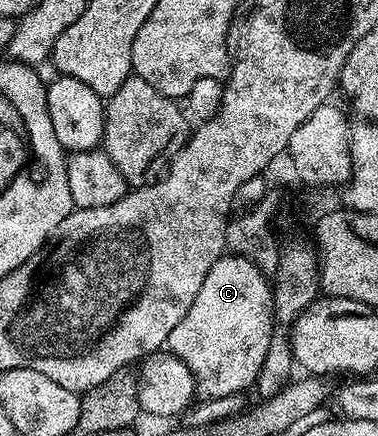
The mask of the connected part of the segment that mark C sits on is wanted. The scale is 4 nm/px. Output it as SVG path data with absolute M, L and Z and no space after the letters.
M225 253L218 261L212 265L210 272L206 272L206 280L202 280L202 288L198 292L198 296L194 296L194 304L190 304L190 312L186 312L186 316L182 316L182 321L179 322L178 328L174 328L174 332L170 332L166 343L167 349L178 360L182 360L196 381L196 389L201 399L216 398L222 396L230 396L232 393L247 391L249 387L255 383L256 377L260 375L262 364L266 360L266 352L270 352L274 335L272 335L272 318L274 322L274 307L272 304L272 287L273 283L255 266L256 263L251 257L241 256L235 253Z

